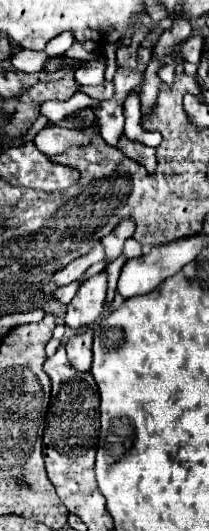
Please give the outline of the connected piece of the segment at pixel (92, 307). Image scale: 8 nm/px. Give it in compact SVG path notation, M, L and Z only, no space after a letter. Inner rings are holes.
M99 272L97 276L83 282L79 286L79 292L67 306L65 324L75 330L95 324L103 314L105 290L107 290L107 274L105 272Z

